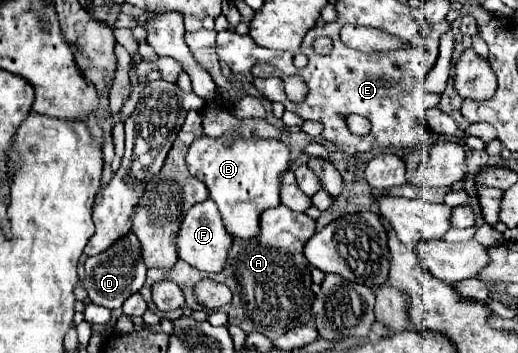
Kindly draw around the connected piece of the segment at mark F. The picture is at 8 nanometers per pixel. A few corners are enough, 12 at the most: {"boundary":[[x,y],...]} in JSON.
{"boundary":[[212,199],[196,203],[178,233],[178,257],[214,275],[232,237]]}

